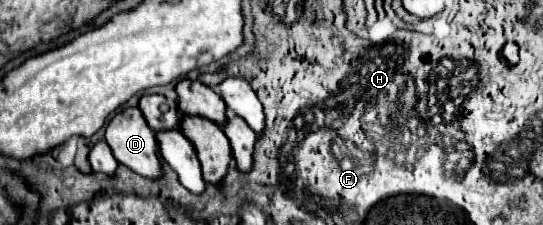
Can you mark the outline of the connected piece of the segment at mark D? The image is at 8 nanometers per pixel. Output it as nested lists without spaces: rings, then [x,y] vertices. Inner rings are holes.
[[[127,108],[119,114],[113,116],[113,120],[107,124],[105,128],[105,140],[107,144],[111,146],[115,158],[129,166],[131,170],[135,170],[137,174],[141,176],[147,176],[147,178],[161,178],[165,172],[163,172],[163,164],[161,164],[161,158],[159,158],[159,146],[157,146],[157,132],[149,128],[149,124],[145,122],[143,114],[139,108]]]

